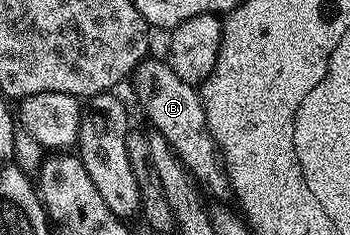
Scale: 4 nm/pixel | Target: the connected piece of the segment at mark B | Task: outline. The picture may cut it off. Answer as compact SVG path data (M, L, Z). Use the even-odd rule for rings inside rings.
M154 57L142 59L141 64L131 76L132 83L137 85L137 97L149 117L152 130L163 133L175 149L175 153L183 161L183 165L193 175L194 181L202 192L211 194L217 201L230 194L229 174L225 171L225 161L217 149L215 137L211 137L211 129L207 125L205 110L201 104L201 92L196 86L183 81L169 68L168 62L161 63Z

